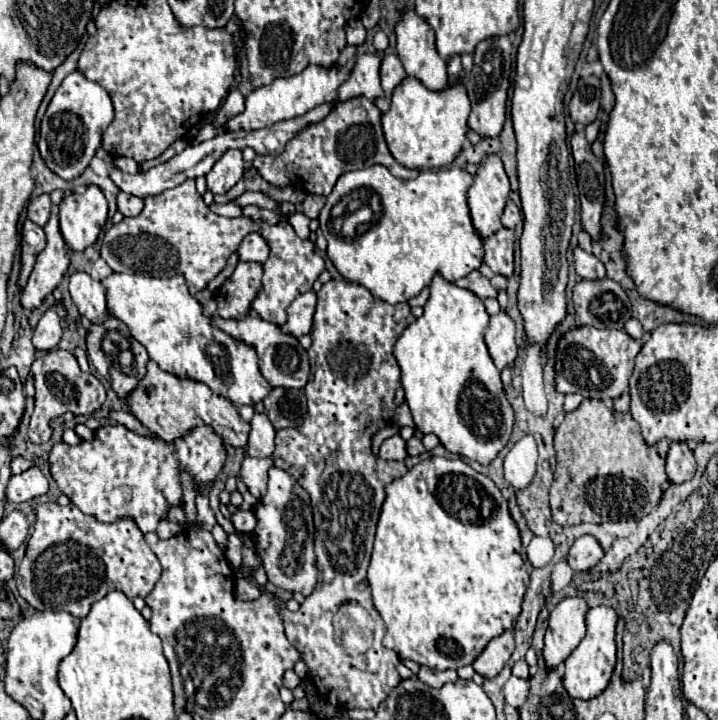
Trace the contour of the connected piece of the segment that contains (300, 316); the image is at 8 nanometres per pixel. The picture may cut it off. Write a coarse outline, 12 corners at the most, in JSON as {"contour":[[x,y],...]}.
{"contour":[[314,291],[296,297],[288,307],[282,333],[302,337],[310,333]]}

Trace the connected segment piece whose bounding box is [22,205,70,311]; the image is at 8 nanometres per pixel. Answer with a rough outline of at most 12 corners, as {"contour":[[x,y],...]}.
{"contour":[[52,205],[48,245],[22,289],[28,311],[44,303],[70,265]]}

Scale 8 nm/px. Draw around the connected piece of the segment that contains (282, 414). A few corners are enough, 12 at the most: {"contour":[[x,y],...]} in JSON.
{"contour":[[302,389],[264,397],[274,429],[298,427],[308,409]]}

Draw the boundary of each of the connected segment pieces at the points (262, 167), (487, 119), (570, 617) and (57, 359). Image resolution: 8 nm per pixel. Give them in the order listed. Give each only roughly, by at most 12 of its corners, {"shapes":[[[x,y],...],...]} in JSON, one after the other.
{"shapes":[[[336,103],[280,155],[252,167],[274,187],[330,195],[354,169],[384,165],[400,179],[378,107]],[[478,43],[466,81],[468,127],[498,137],[506,121],[512,43]],[[566,597],[548,619],[544,667],[556,669],[586,635],[588,605]],[[70,351],[34,359],[32,443],[66,411],[88,417],[106,399]]]}

